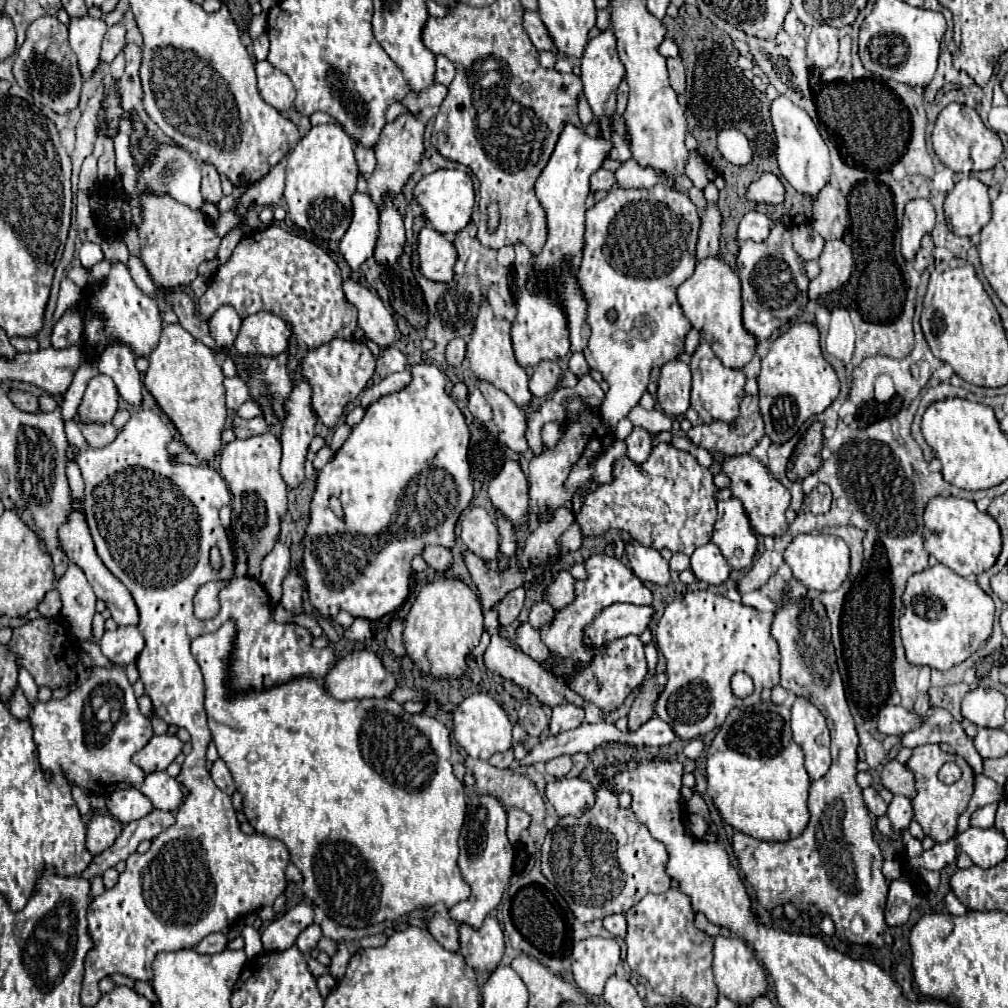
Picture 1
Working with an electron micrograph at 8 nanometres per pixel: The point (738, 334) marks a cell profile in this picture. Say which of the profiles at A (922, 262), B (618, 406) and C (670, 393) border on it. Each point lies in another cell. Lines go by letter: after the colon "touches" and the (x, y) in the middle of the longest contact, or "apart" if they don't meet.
A: apart
B: touches (678, 301)
C: apart

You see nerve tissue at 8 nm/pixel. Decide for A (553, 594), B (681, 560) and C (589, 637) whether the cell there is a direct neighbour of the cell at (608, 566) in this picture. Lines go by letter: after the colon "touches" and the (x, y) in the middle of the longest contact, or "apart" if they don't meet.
A: touches (572, 601)
B: apart
C: touches (600, 612)

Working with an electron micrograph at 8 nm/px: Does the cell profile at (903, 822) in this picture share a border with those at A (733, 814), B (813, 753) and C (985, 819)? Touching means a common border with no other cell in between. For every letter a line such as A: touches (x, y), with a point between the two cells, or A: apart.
A: apart
B: apart
C: apart

